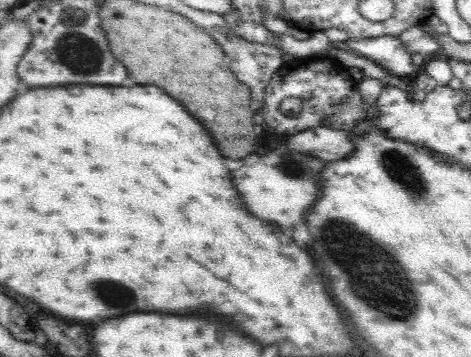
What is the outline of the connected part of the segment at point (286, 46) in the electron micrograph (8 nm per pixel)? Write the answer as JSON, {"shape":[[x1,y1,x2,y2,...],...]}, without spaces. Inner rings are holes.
{"shape":[[325,31,310,33,310,37,304,40,297,40,290,35,278,34,275,38,275,47,281,49,283,54,289,52,296,58,305,57,327,57,329,56,329,45,331,40]]}

